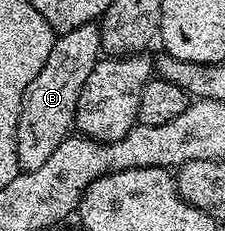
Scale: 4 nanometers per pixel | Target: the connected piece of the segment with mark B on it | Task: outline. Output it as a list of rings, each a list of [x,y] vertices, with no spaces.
[[[97,23],[79,25],[79,29],[60,32],[53,40],[51,53],[39,69],[39,77],[27,85],[17,126],[17,166],[22,172],[39,169],[58,149],[59,143],[71,135],[77,118],[79,93],[87,85],[87,77],[102,58],[101,28]]]

